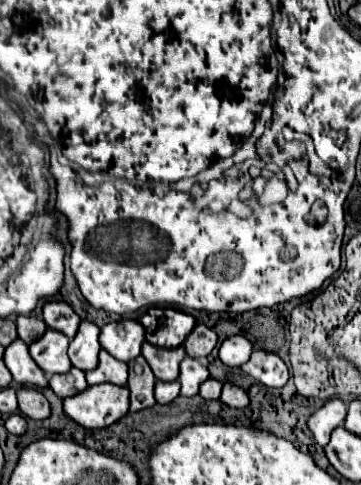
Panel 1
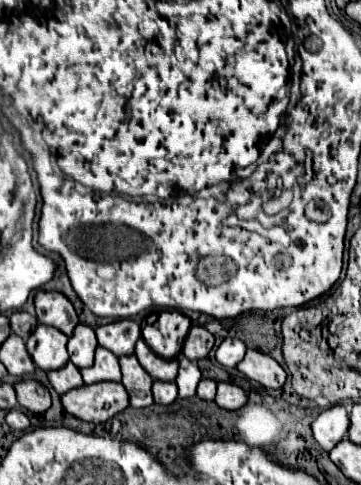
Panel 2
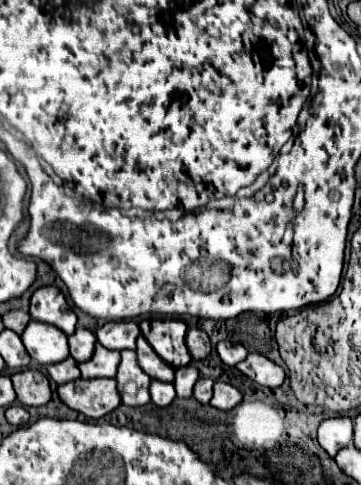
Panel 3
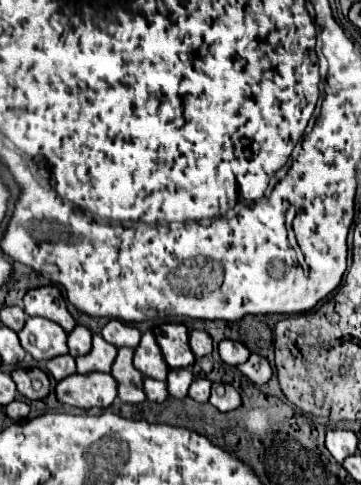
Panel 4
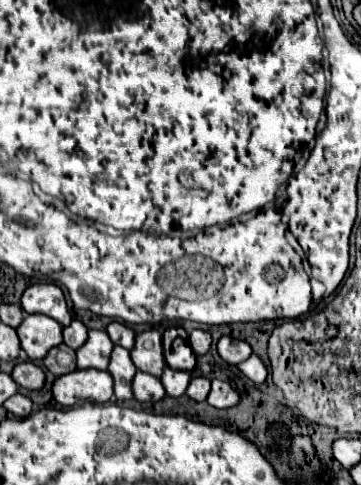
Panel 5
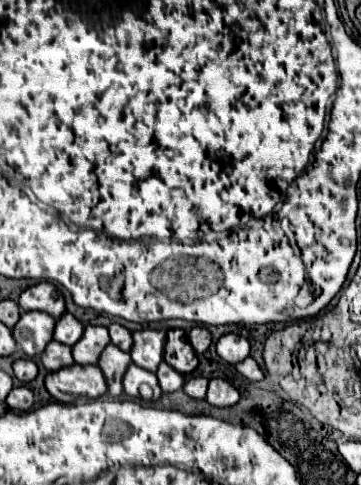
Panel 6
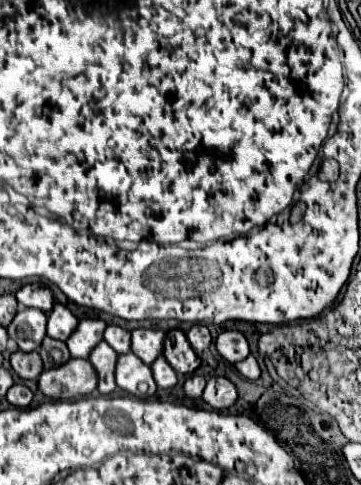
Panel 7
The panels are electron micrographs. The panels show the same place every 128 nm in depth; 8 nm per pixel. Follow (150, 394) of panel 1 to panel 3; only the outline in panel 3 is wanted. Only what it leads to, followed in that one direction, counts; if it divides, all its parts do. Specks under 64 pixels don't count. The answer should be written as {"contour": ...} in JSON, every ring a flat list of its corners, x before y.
{"contour":[[134,350,122,352,116,382,118,382,118,392,120,392,120,398,122,398,122,404,144,406,144,404,150,402,150,394,148,394,150,378,138,366]]}

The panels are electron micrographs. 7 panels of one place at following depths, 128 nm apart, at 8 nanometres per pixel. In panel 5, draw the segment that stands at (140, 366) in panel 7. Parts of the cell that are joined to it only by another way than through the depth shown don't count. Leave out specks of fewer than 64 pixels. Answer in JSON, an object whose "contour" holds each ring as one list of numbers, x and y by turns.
{"contour":[[138,372,134,376,132,392,134,392,134,398,138,402,156,402,166,394,162,382,156,376,148,376,144,372]]}

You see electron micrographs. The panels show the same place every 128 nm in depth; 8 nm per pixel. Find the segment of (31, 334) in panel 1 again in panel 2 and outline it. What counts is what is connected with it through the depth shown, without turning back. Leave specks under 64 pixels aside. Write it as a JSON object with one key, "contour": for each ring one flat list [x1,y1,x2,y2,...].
{"contour":[[14,312,10,316,10,328,12,328,12,332,18,334,20,338,24,338,24,340,30,336,30,332,36,328,36,324,38,324,36,316,32,316,28,312]]}

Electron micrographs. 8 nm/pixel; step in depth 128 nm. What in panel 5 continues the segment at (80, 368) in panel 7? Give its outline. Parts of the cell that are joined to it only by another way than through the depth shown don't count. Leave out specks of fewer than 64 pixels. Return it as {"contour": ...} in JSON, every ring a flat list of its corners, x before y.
{"contour":[[74,370,58,376,52,384,52,394,58,404,72,406,78,402,104,404,112,398,112,376,102,370]]}

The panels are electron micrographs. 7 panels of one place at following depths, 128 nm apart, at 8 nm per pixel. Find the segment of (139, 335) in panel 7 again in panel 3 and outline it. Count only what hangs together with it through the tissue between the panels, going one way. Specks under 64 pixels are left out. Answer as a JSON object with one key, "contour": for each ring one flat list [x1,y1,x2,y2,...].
{"contour":[[144,336,138,338,138,364,140,368,154,380,162,380,162,382,172,382,174,380,174,368,168,366,156,352,154,348,148,344,148,340]]}

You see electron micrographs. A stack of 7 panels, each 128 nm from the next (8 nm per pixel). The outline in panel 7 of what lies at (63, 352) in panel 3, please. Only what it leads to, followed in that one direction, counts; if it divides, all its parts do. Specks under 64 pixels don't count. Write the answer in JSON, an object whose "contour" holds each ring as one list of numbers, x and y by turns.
{"contour":[[22,308,8,326,8,336,24,352,38,350,46,336,46,314,36,308]]}

